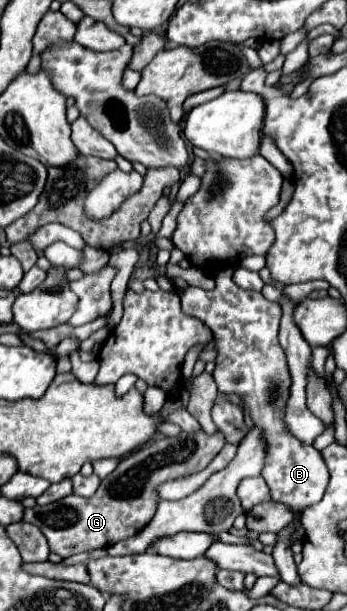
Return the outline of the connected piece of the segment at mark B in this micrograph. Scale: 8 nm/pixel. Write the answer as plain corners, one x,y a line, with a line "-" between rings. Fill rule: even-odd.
221,269
217,273
217,287
205,291
199,287
189,287
181,293
181,309
185,315
203,321
213,331
215,341
215,371
213,379
221,395
237,395
241,399
241,409
249,411
253,423
265,433
267,439
267,459
261,471
265,479
271,501
283,503
291,509
293,521
277,533
277,543
273,547
273,559
279,569
281,581
289,585
301,585
297,575
297,565
293,561
291,537
301,525
299,515
305,507
317,503
329,483
329,471
321,453
313,445
299,443
287,431
283,423
283,411
287,405
287,395
291,387
291,373
287,371
287,357
279,345
279,321
281,307
279,303
267,301
257,291
245,291
231,281
233,269

